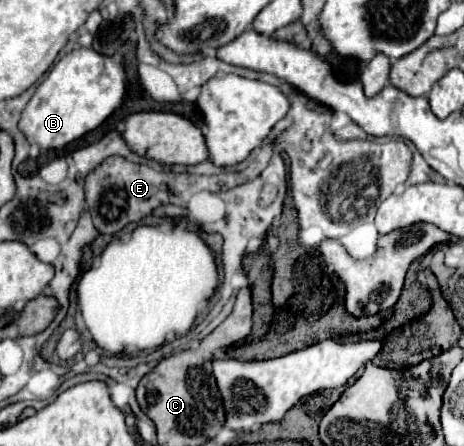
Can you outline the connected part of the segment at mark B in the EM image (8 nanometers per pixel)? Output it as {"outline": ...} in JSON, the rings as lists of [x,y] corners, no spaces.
{"outline":[[[77,47],[71,53],[67,53],[63,59],[59,59],[49,75],[39,83],[37,91],[29,99],[27,107],[21,113],[19,119],[19,131],[25,135],[29,143],[35,143],[41,149],[61,149],[75,139],[83,137],[85,133],[97,129],[123,101],[125,95],[125,71],[119,63],[113,61],[113,57],[105,57],[93,49]]]}

